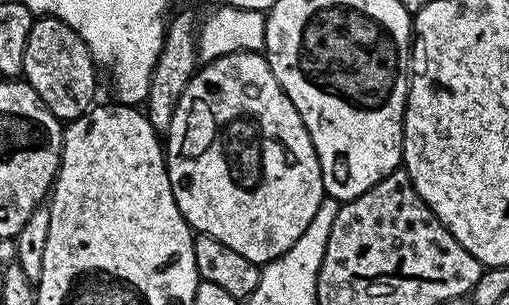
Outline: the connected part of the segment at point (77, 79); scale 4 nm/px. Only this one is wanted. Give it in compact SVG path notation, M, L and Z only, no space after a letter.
M38 16L35 19L28 34L28 46L24 46L22 76L56 119L69 122L90 111L95 103L94 72L96 65L88 46L80 34L72 30L72 26L60 22L54 16Z

